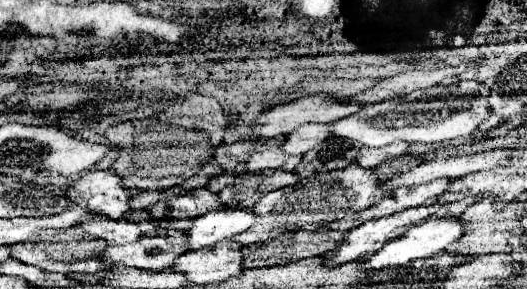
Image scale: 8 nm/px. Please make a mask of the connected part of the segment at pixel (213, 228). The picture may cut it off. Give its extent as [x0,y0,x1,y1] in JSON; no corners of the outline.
[185,208,255,252]

